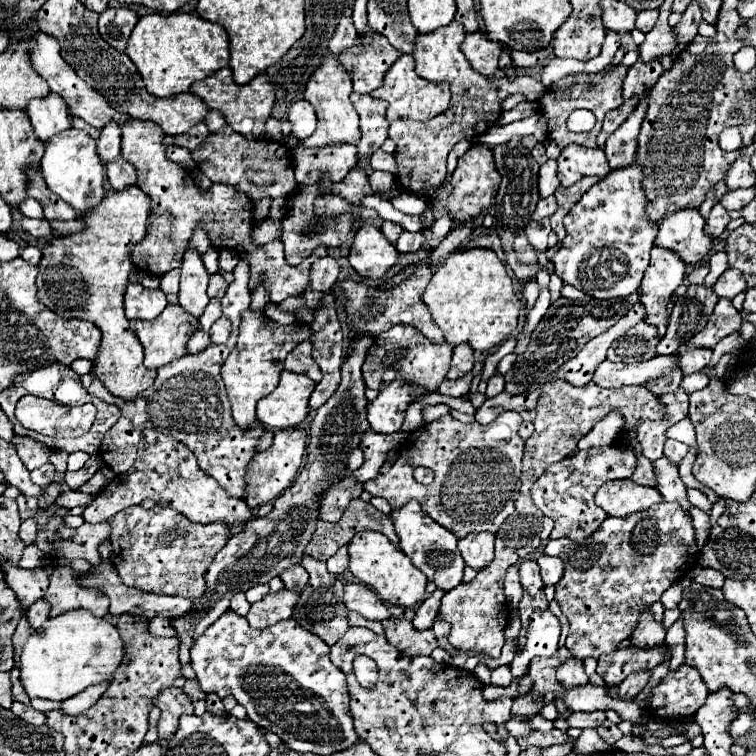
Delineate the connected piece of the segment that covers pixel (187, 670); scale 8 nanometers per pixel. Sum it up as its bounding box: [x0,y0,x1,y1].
[181,665,205,701]

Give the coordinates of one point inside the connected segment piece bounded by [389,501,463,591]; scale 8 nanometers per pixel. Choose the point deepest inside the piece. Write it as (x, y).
(433, 549)

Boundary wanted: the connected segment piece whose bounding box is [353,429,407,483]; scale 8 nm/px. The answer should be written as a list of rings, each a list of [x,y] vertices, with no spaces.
[[[367,429],[367,433],[363,435],[363,441],[361,441],[361,451],[365,455],[365,463],[361,469],[357,469],[353,475],[357,481],[365,483],[369,479],[373,479],[381,465],[385,463],[385,457],[387,457],[387,451],[389,449],[395,449],[403,443],[407,435],[403,431],[397,431],[393,435],[383,435],[383,433],[375,433],[373,429]]]

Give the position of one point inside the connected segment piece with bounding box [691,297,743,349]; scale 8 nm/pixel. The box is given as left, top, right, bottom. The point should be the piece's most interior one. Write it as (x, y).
(725, 319)

